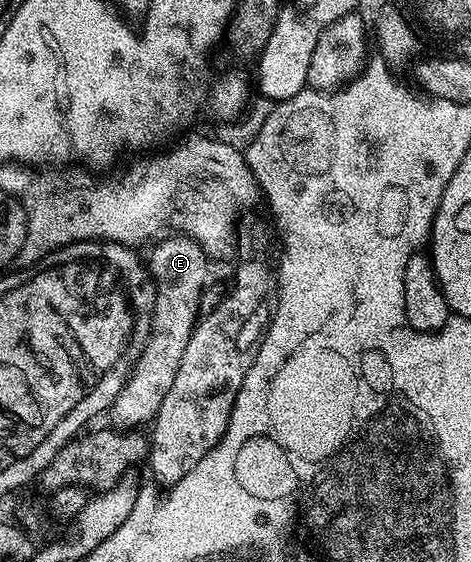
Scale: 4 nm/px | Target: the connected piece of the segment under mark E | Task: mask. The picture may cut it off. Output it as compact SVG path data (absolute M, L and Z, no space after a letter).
M172 233L162 242L156 243L149 252L147 265L159 283L157 303L153 309L153 330L144 352L137 359L132 374L111 407L111 415L117 421L114 423L121 428L137 428L142 425L140 422L149 424L157 417L159 404L163 404L179 372L183 352L187 352L187 340L191 340L202 313L201 297L205 294L205 281L209 278L209 255L203 252L198 242L185 234Z

